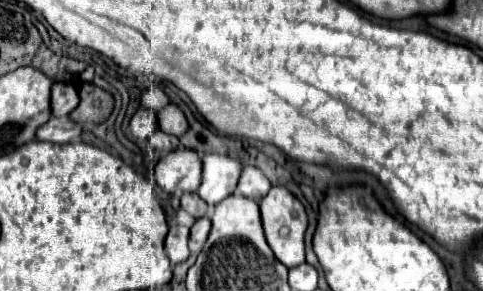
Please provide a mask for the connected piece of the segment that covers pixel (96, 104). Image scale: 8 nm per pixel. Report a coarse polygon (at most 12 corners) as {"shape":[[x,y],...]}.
{"shape":[[84,83],[80,105],[70,113],[76,123],[102,123],[114,107],[104,89]]}

